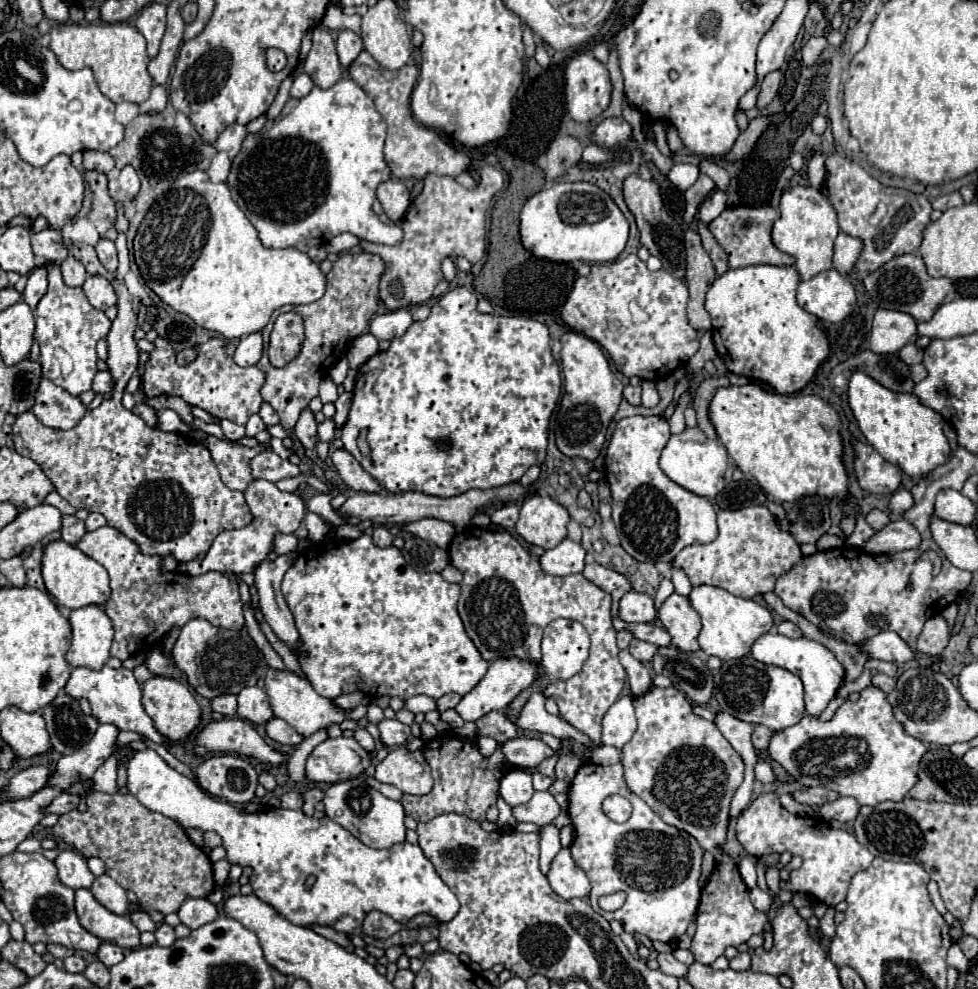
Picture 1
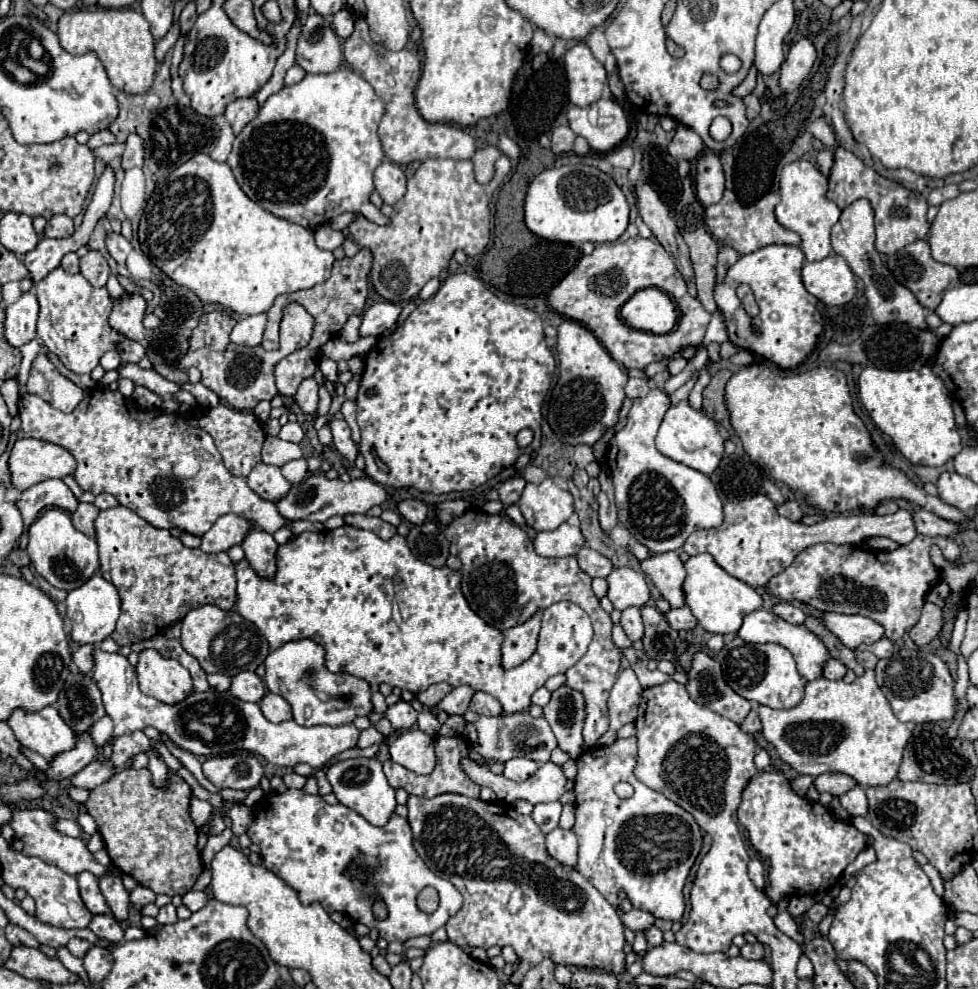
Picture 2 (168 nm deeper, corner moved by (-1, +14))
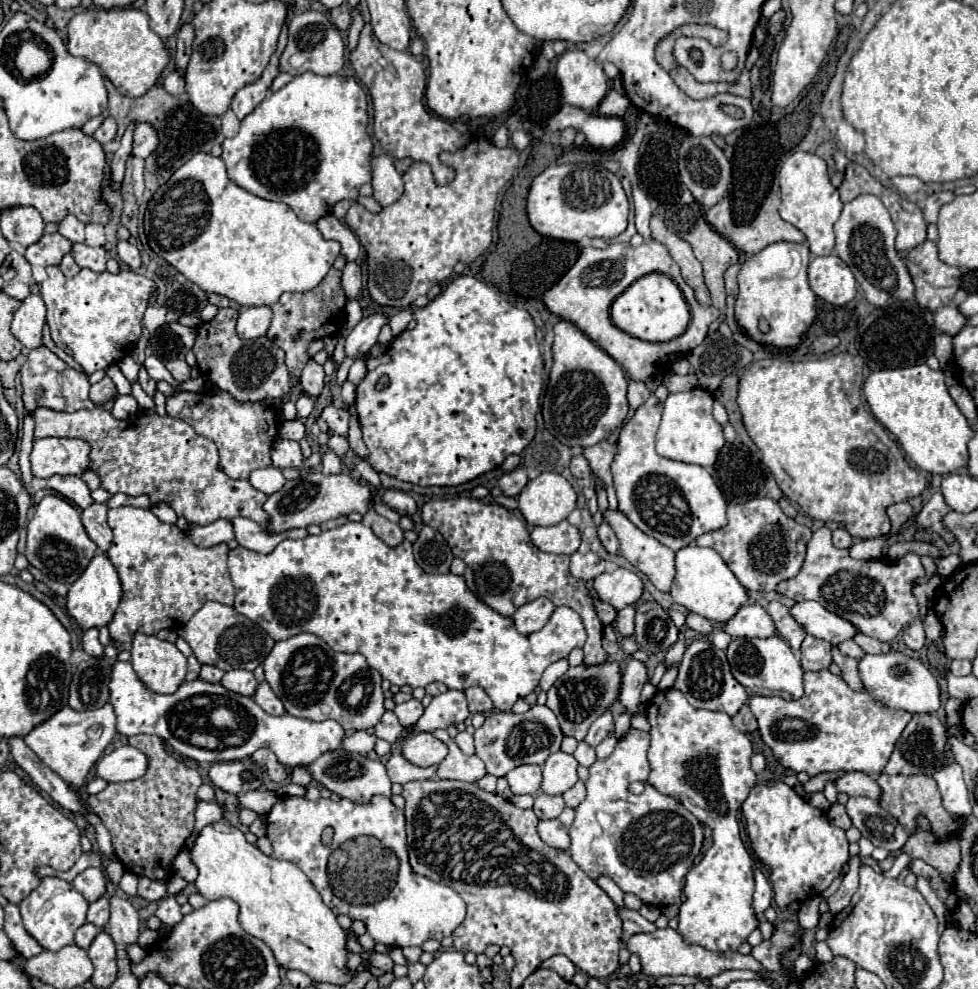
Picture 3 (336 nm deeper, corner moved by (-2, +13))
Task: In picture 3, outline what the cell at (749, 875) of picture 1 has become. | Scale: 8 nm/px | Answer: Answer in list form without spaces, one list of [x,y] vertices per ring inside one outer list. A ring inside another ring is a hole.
[[[756,871],[754,877],[756,877],[756,889],[752,895],[752,909],[760,921],[764,917],[764,911],[772,905],[772,885],[760,871]]]

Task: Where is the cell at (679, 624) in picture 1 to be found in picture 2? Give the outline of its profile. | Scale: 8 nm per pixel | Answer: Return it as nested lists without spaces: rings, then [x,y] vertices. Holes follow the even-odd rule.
[[[677,552],[653,554],[649,560],[641,562],[641,568],[653,580],[661,596],[671,604],[671,608],[685,606],[685,594],[683,594],[685,570]]]

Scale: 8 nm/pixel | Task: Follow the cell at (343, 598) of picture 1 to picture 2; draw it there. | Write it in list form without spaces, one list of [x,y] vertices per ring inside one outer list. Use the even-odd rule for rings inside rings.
[[[341,526],[337,530],[323,530],[323,532],[303,532],[299,536],[295,536],[293,540],[289,540],[287,544],[279,546],[277,550],[277,574],[275,574],[275,580],[265,580],[265,578],[259,578],[257,574],[253,574],[253,568],[247,564],[247,560],[239,562],[237,566],[237,604],[235,604],[235,610],[249,622],[253,622],[261,634],[267,638],[269,646],[275,650],[287,642],[297,642],[297,640],[303,640],[303,638],[311,638],[313,642],[321,644],[325,648],[325,668],[329,672],[345,672],[345,674],[351,674],[351,676],[357,676],[357,678],[363,678],[365,682],[369,682],[371,686],[379,686],[379,684],[389,684],[389,686],[397,686],[401,690],[409,690],[409,692],[423,692],[427,690],[431,684],[437,684],[437,682],[449,682],[451,686],[461,686],[461,684],[469,684],[471,688],[475,690],[483,690],[491,696],[495,696],[503,710],[507,714],[513,714],[513,712],[523,712],[531,706],[531,694],[541,688],[547,678],[555,676],[555,674],[563,674],[567,668],[575,666],[575,662],[579,662],[579,658],[587,652],[587,646],[593,638],[593,628],[591,628],[591,620],[587,616],[587,612],[581,608],[581,606],[575,606],[573,602],[557,602],[553,606],[549,606],[545,610],[545,614],[542,616],[541,630],[539,634],[539,644],[537,644],[537,650],[535,654],[523,662],[521,666],[515,666],[513,670],[503,670],[501,668],[501,642],[503,642],[503,634],[499,630],[495,630],[493,626],[487,626],[469,606],[467,606],[467,600],[463,598],[461,594],[461,572],[457,570],[451,570],[447,566],[443,568],[435,568],[435,566],[429,566],[421,560],[417,560],[405,538],[395,534],[391,540],[381,540],[375,532],[371,530],[361,530],[361,528],[353,528],[353,526]]]

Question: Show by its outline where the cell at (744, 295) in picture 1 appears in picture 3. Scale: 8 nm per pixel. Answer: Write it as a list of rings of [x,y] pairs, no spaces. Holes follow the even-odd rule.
[[[772,243],[766,249],[762,249],[760,253],[750,255],[742,263],[742,267],[738,271],[740,293],[736,297],[736,319],[746,329],[748,337],[752,337],[758,343],[774,345],[778,349],[790,349],[790,347],[796,347],[800,343],[802,333],[808,329],[808,325],[816,317],[816,295],[810,289],[808,275],[806,275],[808,263],[810,263],[810,249],[804,243]],[[760,319],[768,321],[768,325],[770,325],[768,333],[762,333],[758,329],[758,321]]]

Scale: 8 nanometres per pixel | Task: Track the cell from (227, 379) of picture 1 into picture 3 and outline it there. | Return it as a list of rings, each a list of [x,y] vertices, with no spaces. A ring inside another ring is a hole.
[[[228,307],[220,309],[212,321],[198,327],[198,337],[192,351],[196,355],[202,377],[240,401],[264,401],[288,395],[298,379],[290,375],[284,363],[284,351],[276,349],[268,337],[258,337],[252,341],[238,337],[236,319],[238,311]]]

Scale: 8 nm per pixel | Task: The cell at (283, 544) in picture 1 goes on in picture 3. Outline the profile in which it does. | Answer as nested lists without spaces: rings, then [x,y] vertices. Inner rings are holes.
[[[96,405],[92,411],[80,409],[74,413],[54,413],[52,409],[38,409],[34,413],[36,427],[34,427],[34,437],[80,437],[88,439],[92,443],[92,463],[90,469],[94,469],[100,479],[102,487],[110,493],[126,493],[126,495],[138,495],[146,493],[150,495],[152,503],[166,501],[178,515],[184,515],[186,521],[198,523],[198,525],[208,525],[216,519],[232,519],[232,517],[248,517],[260,525],[264,525],[264,499],[266,495],[250,485],[250,481],[238,481],[230,479],[224,471],[218,471],[218,449],[216,445],[200,437],[188,423],[182,419],[172,419],[170,415],[136,415],[136,419],[124,419],[118,421],[112,417],[112,413],[104,411],[100,405]]]

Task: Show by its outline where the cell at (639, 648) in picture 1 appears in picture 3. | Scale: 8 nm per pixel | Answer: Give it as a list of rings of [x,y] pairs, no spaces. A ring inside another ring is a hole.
[[[628,605],[628,607],[624,607],[624,609],[620,609],[618,611],[618,617],[616,617],[616,625],[618,625],[618,631],[620,631],[620,635],[624,635],[624,637],[630,637],[632,633],[634,633],[634,607],[632,605]]]

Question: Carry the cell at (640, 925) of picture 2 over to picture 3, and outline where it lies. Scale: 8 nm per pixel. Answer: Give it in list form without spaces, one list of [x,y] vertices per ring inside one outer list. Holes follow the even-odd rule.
[[[600,875],[600,877],[596,879],[596,883],[598,883],[606,893],[608,893],[608,897],[610,897],[618,907],[624,905],[624,903],[622,903],[622,895],[624,895],[622,889],[620,889],[620,887],[618,887],[618,885],[608,877],[608,875]]]

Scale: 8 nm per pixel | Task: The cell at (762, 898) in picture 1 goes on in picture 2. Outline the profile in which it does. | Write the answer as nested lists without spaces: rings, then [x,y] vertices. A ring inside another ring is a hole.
[[[763,772],[749,780],[737,818],[747,828],[757,852],[769,858],[769,884],[765,886],[765,894],[773,904],[795,892],[813,894],[813,890],[829,888],[857,854],[867,848],[865,834],[853,828],[853,824],[837,820],[819,802],[797,796],[781,772]]]

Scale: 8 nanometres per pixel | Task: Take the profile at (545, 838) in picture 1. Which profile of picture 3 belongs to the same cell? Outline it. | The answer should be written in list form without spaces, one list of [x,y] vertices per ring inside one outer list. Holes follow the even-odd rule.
[[[540,793],[536,795],[536,803],[534,803],[534,813],[538,819],[554,819],[562,813],[564,809],[564,799],[562,795],[546,795],[546,793]]]

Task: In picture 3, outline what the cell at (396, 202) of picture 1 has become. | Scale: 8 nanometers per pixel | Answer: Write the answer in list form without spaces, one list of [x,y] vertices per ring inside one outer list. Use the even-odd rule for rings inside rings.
[[[378,155],[372,157],[372,187],[374,187],[374,199],[386,207],[400,199],[404,191],[402,175],[394,167],[394,159],[390,155]]]

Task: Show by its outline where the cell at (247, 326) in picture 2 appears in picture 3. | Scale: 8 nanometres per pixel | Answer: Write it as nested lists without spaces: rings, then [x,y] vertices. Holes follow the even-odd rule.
[[[266,305],[260,307],[242,307],[236,331],[242,339],[258,339],[266,335],[272,319],[272,309]]]

